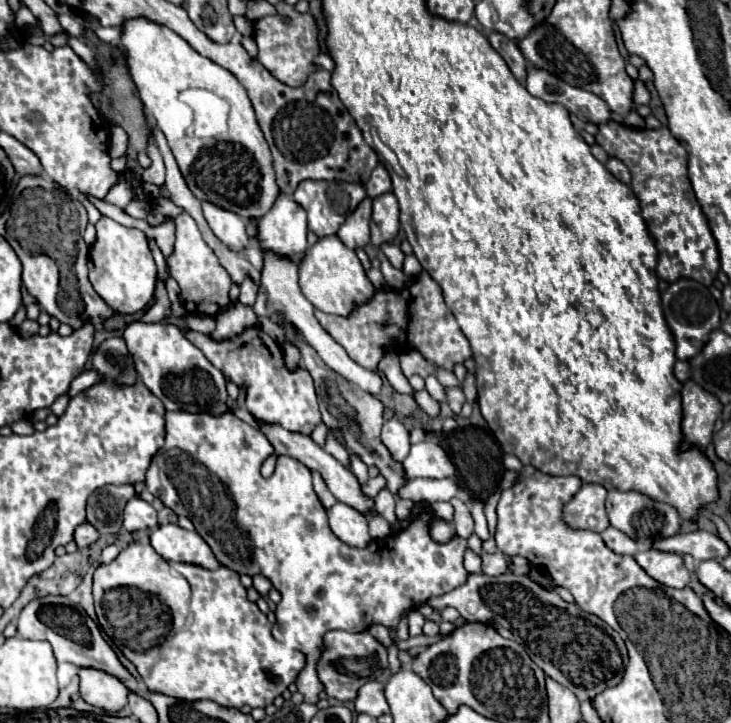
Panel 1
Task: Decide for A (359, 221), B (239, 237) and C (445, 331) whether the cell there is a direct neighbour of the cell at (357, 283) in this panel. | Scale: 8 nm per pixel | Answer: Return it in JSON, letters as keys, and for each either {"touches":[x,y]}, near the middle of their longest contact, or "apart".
{"A":{"touches":[344,244]},"B":"apart","C":{"touches":[351,309]}}

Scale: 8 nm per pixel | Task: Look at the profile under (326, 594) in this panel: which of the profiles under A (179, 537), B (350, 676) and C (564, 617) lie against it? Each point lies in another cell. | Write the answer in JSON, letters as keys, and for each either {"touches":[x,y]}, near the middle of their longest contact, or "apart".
{"A":{"touches":[209,546]},"B":{"touches":[322,645]},"C":{"touches":[449,590]}}

